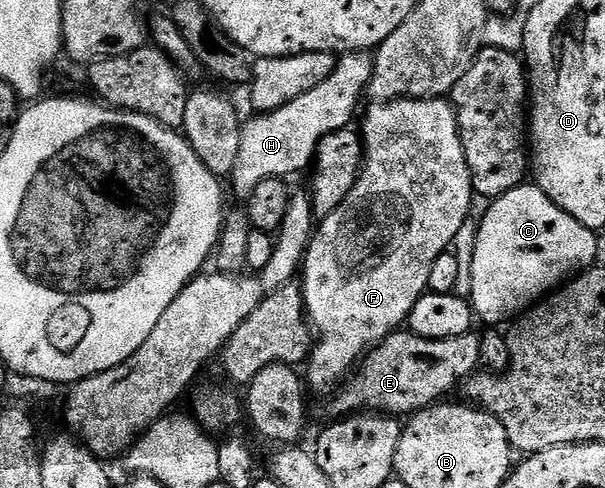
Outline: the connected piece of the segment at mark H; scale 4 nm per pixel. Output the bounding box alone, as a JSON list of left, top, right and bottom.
[230,51,374,199]

